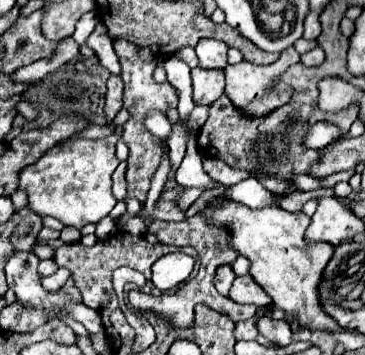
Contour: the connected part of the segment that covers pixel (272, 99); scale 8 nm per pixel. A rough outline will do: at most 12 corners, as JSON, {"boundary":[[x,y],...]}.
{"boundary":[[291,46],[271,66],[225,68],[225,94],[245,116],[261,118],[287,104],[293,88],[279,82],[299,62]]}

